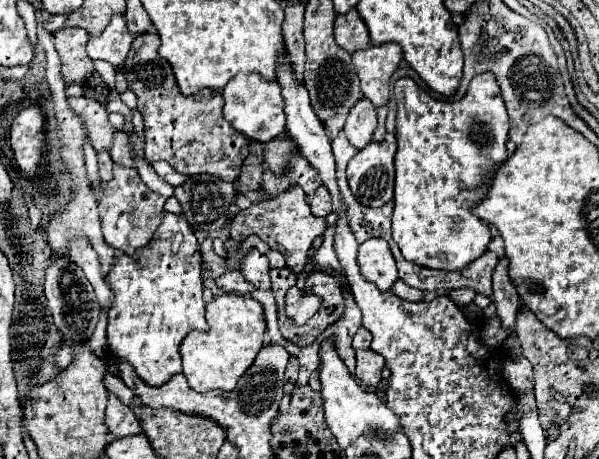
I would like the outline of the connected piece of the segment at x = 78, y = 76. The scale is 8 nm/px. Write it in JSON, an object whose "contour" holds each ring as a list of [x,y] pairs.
{"contour":[[[79,27],[63,29],[53,35],[61,57],[61,75],[67,83],[85,83],[93,75],[93,61],[87,57],[87,31]]]}

